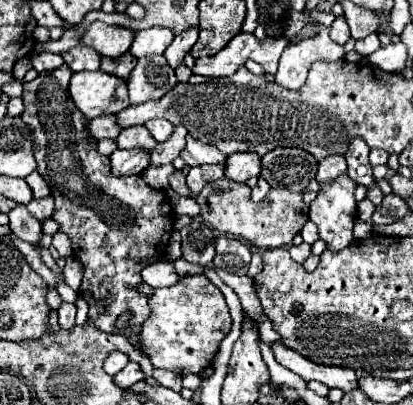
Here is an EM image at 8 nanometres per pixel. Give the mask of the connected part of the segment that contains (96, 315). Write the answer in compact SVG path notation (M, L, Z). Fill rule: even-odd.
M63 64L63 68L55 72L45 72L45 74L39 74L33 82L25 82L23 84L25 110L21 118L31 130L37 172L47 180L47 184L51 186L51 196L55 198L53 220L59 224L61 232L65 232L71 238L73 256L81 262L83 267L83 282L79 286L79 296L89 304L87 322L101 332L127 336L129 342L141 352L139 332L151 308L147 304L147 296L141 294L137 286L143 284L141 280L143 266L147 266L147 262L153 262L157 256L165 254L165 246L173 232L173 220L175 220L173 208L167 202L165 190L151 188L141 176L117 178L111 174L109 156L103 156L97 152L97 140L91 138L87 128L89 120L81 116L81 112L77 110L77 106L69 96L71 74L73 74L71 68ZM125 312L131 314L131 320L123 330L117 330L117 318Z

